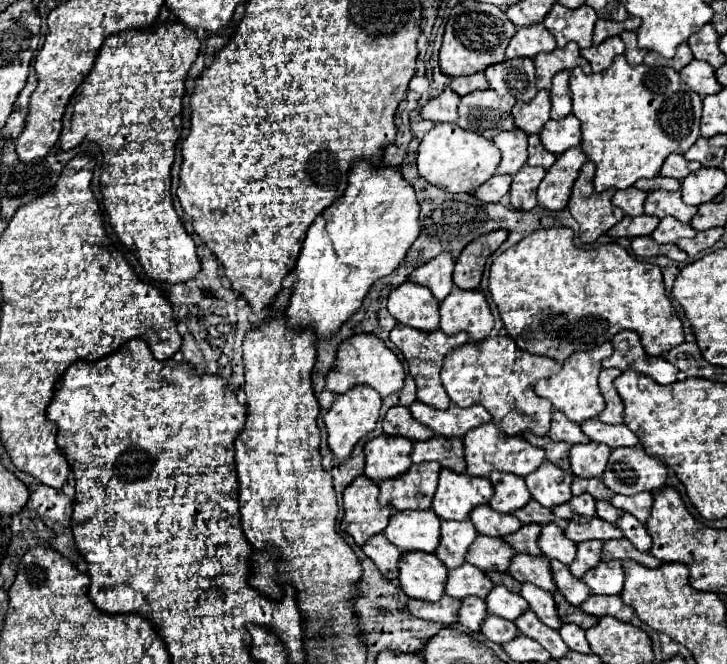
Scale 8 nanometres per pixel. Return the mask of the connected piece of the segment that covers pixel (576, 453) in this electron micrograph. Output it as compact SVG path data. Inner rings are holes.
M574 444L570 450L570 466L576 476L598 478L606 470L610 448L604 444Z

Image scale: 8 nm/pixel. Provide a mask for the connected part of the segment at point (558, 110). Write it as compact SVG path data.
M560 70L554 80L552 80L552 88L550 88L550 100L552 100L552 110L550 116L552 118L564 118L566 114L570 114L572 110L572 98L570 98L570 86L568 86L568 78L570 72Z

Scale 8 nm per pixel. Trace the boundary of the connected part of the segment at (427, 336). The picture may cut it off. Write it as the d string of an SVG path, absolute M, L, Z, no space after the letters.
M398 324L392 332L390 332L390 340L394 342L394 346L404 354L406 362L408 362L408 368L410 368L410 374L414 376L416 380L416 388L418 388L418 400L428 404L428 406L434 406L434 408L440 408L440 410L446 410L450 406L450 398L440 382L440 370L442 370L442 362L446 358L448 352L452 352L454 348L460 348L462 344L468 342L468 334L460 332L456 336L446 336L442 330L434 330L434 332L420 332L420 330L412 330L410 326L402 326Z

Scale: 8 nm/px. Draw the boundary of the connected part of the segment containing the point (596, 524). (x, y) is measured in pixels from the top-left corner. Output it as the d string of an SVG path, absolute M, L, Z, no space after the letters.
M576 516L570 520L568 528L564 534L572 542L584 542L584 540L612 540L612 538L622 538L624 534L618 530L616 524L604 522L598 516Z

